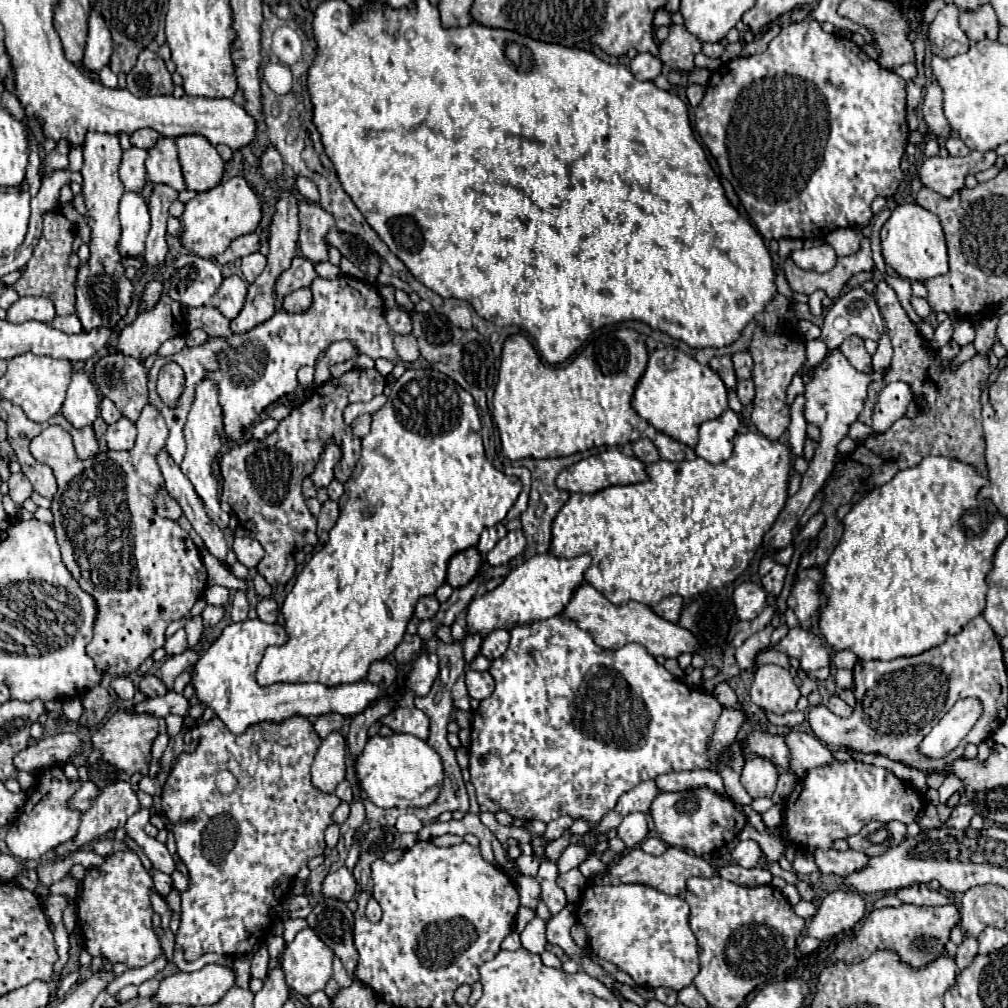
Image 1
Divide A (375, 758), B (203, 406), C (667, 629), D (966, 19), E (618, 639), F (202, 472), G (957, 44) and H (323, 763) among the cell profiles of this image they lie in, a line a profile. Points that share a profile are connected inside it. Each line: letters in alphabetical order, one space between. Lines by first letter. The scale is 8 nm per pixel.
A
B F
C E
D
G
H

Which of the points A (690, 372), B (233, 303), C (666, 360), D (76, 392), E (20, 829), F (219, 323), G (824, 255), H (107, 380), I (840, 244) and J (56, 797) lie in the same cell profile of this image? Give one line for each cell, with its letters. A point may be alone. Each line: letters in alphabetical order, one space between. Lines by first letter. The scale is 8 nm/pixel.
A C
B
D
E J
F
G
H
I

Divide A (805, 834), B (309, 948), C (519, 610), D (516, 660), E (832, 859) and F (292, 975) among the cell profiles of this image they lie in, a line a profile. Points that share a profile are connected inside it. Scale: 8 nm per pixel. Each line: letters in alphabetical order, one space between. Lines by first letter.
A
B F
C
D
E

